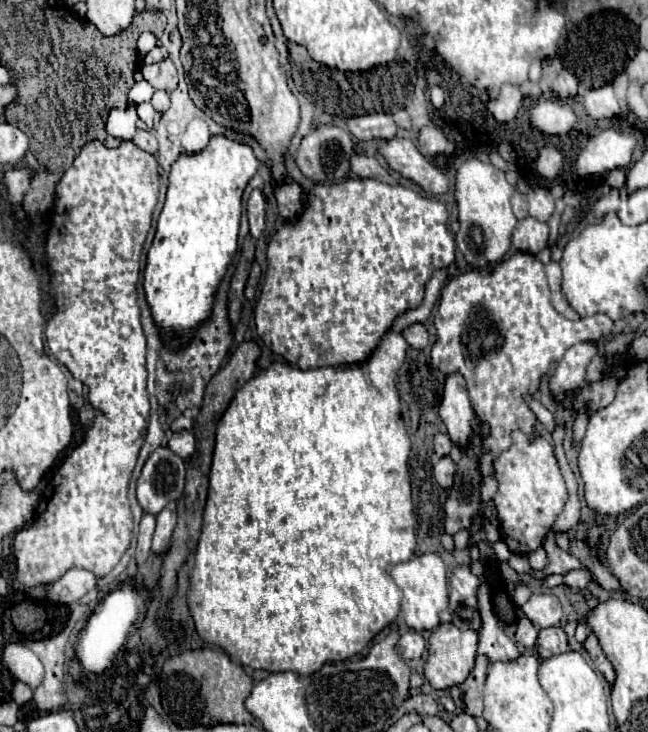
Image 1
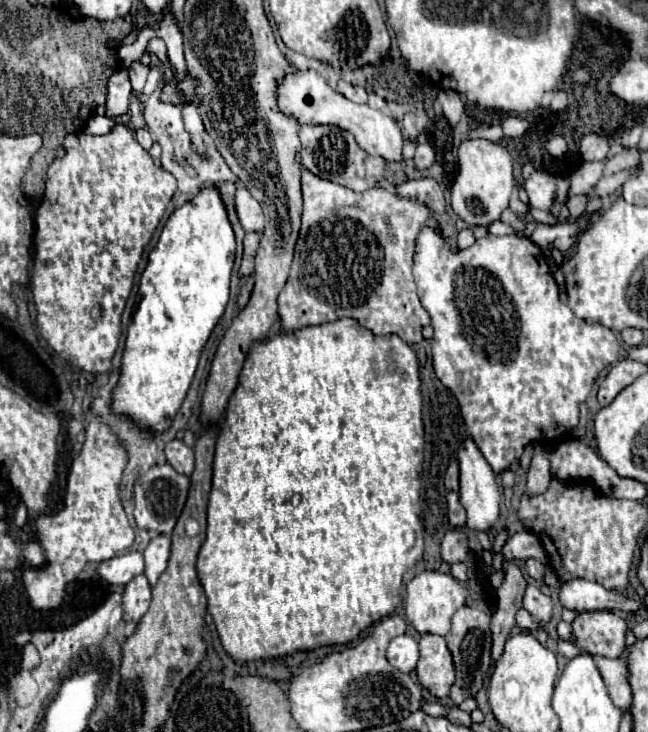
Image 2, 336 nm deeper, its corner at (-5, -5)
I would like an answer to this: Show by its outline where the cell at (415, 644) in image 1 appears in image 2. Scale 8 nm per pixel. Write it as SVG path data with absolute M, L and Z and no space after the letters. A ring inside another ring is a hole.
M398 635L390 641L386 659L390 661L392 667L396 667L402 673L410 673L416 669L418 663L418 641L410 635Z

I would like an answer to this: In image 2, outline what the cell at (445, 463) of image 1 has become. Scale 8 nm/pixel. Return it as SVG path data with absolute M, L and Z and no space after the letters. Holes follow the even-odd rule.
M448 491L448 519L452 527L464 527L466 523L466 509L460 503L460 495L456 491Z

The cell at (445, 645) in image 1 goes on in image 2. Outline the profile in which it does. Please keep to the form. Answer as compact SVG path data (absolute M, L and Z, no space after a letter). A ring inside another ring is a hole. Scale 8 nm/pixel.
M426 633L420 639L420 659L418 659L418 681L434 697L444 699L450 693L450 687L456 681L456 669L452 663L452 653L446 645L446 639L440 635Z

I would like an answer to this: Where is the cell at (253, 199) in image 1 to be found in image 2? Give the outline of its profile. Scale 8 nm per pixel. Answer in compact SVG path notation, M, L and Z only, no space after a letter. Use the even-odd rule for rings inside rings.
M240 187L236 191L236 211L238 211L238 219L240 219L240 225L244 227L244 231L256 231L256 233L264 231L266 219L262 213L262 207L248 193L246 187Z

